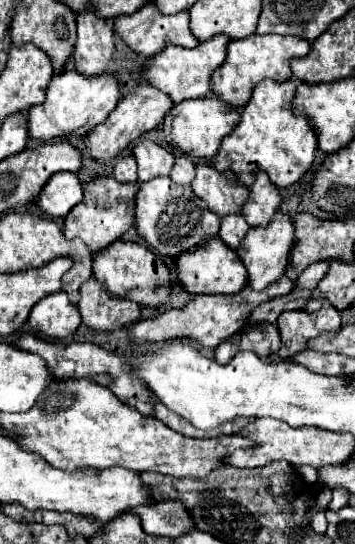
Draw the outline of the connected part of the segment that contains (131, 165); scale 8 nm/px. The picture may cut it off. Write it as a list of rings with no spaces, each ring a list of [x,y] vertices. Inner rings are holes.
[[[132,155],[116,159],[116,163],[114,163],[114,177],[118,181],[128,181],[128,183],[136,183],[138,181],[138,177],[136,177],[136,161],[134,161]]]

